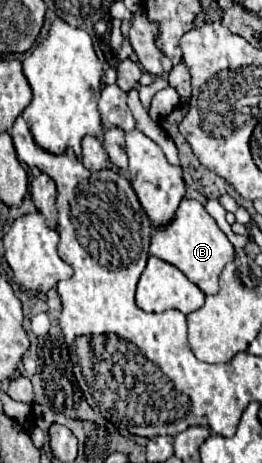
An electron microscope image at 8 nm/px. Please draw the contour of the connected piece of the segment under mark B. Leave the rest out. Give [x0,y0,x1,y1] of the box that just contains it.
[150,200,234,294]

